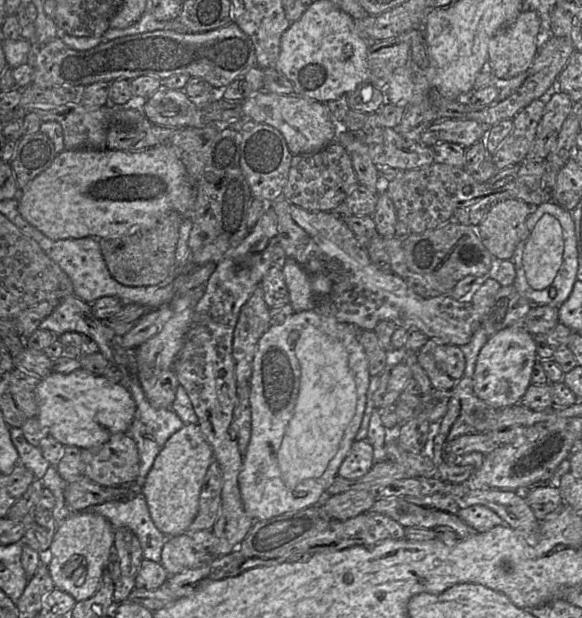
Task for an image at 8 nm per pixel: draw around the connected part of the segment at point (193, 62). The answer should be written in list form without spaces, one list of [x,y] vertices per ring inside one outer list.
[[[233,22],[202,33],[186,34],[163,29],[125,36],[103,41],[86,51],[69,48],[59,37],[33,47],[37,48],[37,55],[32,84],[42,88],[88,86],[117,79],[133,80],[145,75],[164,80],[176,74],[198,77],[213,88],[221,88],[256,65],[251,39]]]

